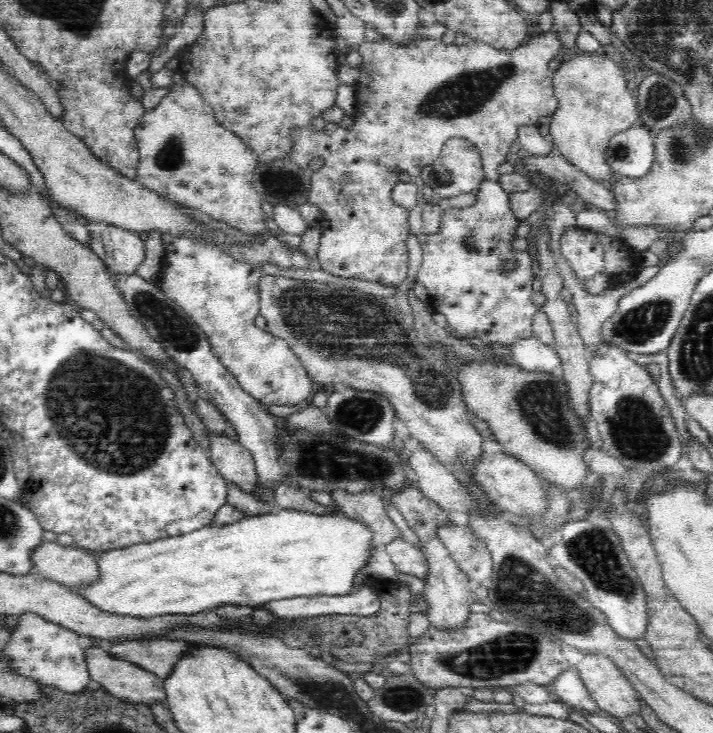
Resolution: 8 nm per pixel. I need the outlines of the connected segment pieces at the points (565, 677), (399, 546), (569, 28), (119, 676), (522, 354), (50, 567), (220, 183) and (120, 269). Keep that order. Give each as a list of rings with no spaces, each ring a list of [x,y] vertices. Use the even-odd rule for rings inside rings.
[[[576,666],[570,667],[566,673],[558,676],[552,684],[560,702],[570,705],[570,709],[580,706],[589,713],[599,712],[598,705],[581,681]]]
[[[402,537],[395,538],[385,546],[385,551],[391,556],[393,563],[400,572],[412,574],[425,580],[428,563],[425,554],[411,545]]]
[[[552,3],[550,10],[554,15],[553,28],[558,31],[562,46],[566,46],[566,50],[570,52],[570,58],[572,54],[580,54],[580,48],[576,46],[576,37],[582,29],[577,12],[570,10],[566,3]]]
[[[93,643],[90,648],[84,650],[85,661],[91,680],[102,685],[101,690],[107,691],[117,698],[128,700],[130,703],[154,705],[167,705],[166,691],[164,691],[164,679],[151,671],[144,670],[138,664],[126,659],[113,657],[107,646]]]
[[[530,337],[509,347],[509,363],[530,372],[559,372],[561,360],[553,346]]]
[[[42,542],[32,552],[32,559],[38,576],[70,588],[92,586],[100,580],[96,558],[85,548]]]
[[[176,86],[137,124],[139,168],[135,181],[190,211],[246,235],[267,232],[269,216],[252,186],[256,155],[234,131],[226,130],[196,86]]]
[[[109,226],[102,232],[104,247],[104,260],[112,274],[128,274],[132,276],[138,266],[145,260],[144,241],[140,239],[139,232]]]

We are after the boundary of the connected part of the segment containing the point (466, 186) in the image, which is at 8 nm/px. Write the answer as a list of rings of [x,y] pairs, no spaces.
[[[451,138],[444,143],[439,157],[425,166],[418,174],[423,184],[432,188],[435,198],[446,199],[473,192],[486,180],[486,173],[483,170],[482,155],[478,147],[466,138]]]

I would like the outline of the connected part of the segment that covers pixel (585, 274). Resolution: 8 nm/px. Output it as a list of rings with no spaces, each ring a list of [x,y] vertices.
[[[570,228],[560,238],[560,254],[574,271],[576,279],[588,282],[602,270],[602,252],[596,234],[589,229]]]

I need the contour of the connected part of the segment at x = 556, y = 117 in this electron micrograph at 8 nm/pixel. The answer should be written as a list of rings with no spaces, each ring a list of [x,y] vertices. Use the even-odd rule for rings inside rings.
[[[588,53],[561,63],[558,69],[553,72],[553,81],[558,101],[556,110],[552,115],[549,134],[555,145],[555,151],[578,170],[584,171],[584,174],[587,174],[592,180],[614,182],[618,176],[614,174],[612,169],[608,168],[604,158],[609,139],[617,131],[628,130],[629,127],[637,125],[640,119],[637,100],[634,100],[626,90],[624,70],[605,56]]]

